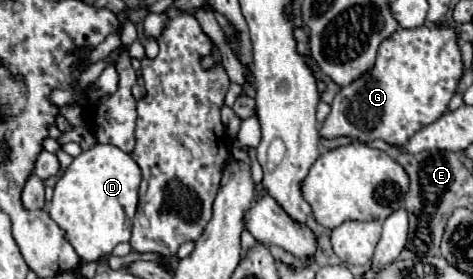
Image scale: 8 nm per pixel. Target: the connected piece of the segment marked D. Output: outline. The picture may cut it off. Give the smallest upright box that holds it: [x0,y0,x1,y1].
[49,145,141,261]

